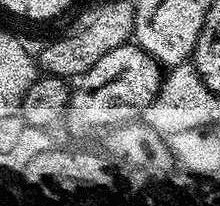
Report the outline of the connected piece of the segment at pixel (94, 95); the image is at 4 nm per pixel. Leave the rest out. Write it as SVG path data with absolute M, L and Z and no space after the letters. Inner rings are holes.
M129 43L114 47L114 51L106 51L106 55L102 55L102 59L98 59L98 63L94 63L94 67L90 67L90 71L80 74L68 99L66 122L68 121L69 127L76 133L88 133L91 129L100 129L103 125L110 124L119 115L120 109L135 109L136 111L150 104L160 89L161 80L160 62L139 45Z

